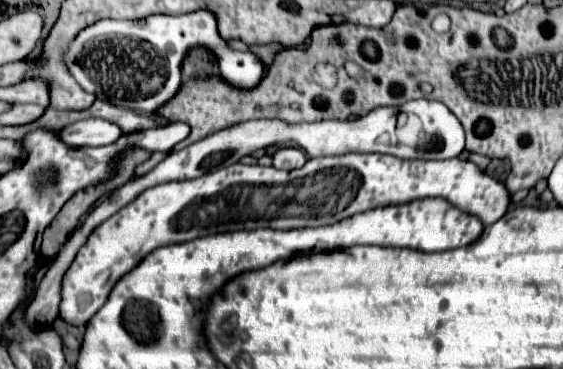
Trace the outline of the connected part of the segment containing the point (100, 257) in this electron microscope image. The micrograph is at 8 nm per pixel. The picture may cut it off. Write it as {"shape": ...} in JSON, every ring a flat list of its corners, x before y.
{"shape":[[345,153,343,157,315,157,309,159,301,169,295,171,279,171,275,167,261,167,261,165,243,165,235,163,227,169,219,169,215,173,207,173,197,179,185,181,167,181,155,187,149,187,141,195,137,195,129,205,119,209,119,213,111,215,103,225,95,227,89,235,87,243,81,245,79,253,75,255,71,267,63,275,61,283,61,305,59,317,69,325,85,325,89,321,89,303,91,303,91,317,97,309,103,307,105,297,111,293,113,285,139,261,157,247,183,243,197,237,237,231,237,229,299,229,299,227,319,227,319,225,333,225,341,219,347,219,355,213,385,207,385,205,399,205,413,199,423,197,445,197,449,203,459,207,465,213,477,215,485,225,495,223,501,219,509,205,511,195,505,183,489,177,481,171,475,163,465,159,445,159,445,161,403,161,401,157,387,157,381,153]]}

